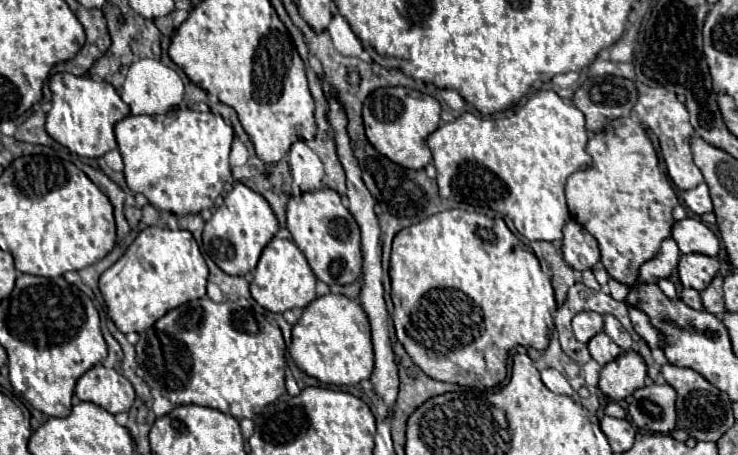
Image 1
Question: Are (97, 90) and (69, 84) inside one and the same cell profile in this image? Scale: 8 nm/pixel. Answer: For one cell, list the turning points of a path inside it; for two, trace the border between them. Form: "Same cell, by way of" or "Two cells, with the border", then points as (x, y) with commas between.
Same cell, by way of (86, 86)

